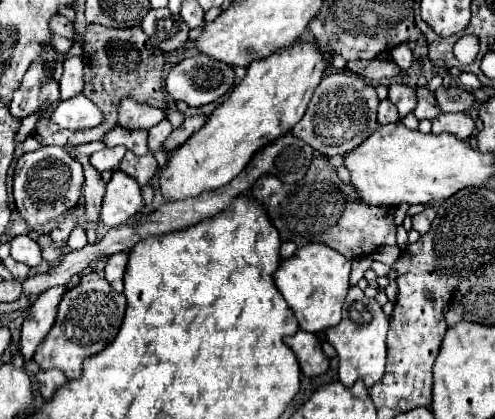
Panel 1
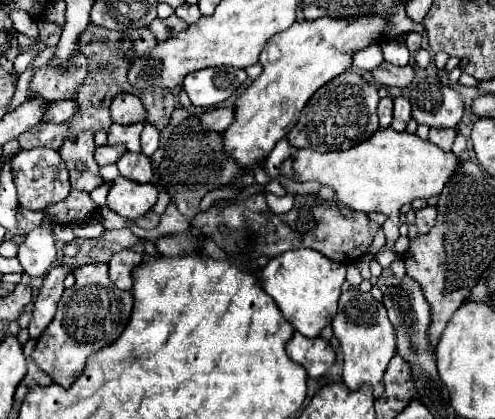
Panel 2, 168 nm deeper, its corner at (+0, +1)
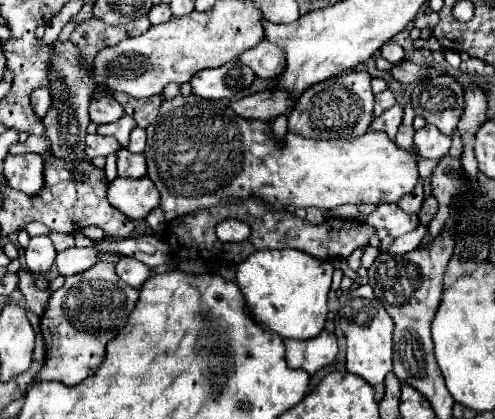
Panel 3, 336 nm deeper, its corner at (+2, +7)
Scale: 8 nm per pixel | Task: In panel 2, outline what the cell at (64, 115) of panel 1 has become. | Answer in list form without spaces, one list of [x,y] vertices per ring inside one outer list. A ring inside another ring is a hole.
[[[56,101],[56,103],[50,103],[50,111],[46,113],[46,119],[42,119],[42,121],[66,123],[76,113],[78,113],[78,103],[76,101]]]

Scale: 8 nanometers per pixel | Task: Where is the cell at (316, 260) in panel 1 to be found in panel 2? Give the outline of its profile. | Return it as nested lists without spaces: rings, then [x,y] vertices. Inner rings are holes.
[[[310,249],[286,251],[274,257],[260,271],[262,287],[284,313],[284,317],[306,337],[318,337],[320,331],[332,323],[338,311],[338,299],[342,295],[342,283],[346,281],[346,265],[334,263],[326,255]]]

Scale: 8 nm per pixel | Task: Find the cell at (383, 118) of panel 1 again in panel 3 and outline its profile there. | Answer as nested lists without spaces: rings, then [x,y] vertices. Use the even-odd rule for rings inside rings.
[[[388,89],[382,91],[382,93],[378,93],[378,95],[376,95],[376,105],[374,105],[374,115],[378,117],[378,115],[384,113],[386,109],[390,109],[394,103],[396,103],[396,99],[394,99],[394,95],[392,95]]]

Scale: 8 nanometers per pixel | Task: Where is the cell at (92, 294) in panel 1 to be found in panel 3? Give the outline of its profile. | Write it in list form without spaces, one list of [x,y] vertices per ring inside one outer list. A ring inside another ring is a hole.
[[[98,261],[88,271],[66,277],[64,285],[52,293],[40,321],[46,359],[36,379],[56,379],[66,385],[76,385],[92,375],[104,361],[106,343],[126,325],[136,301],[138,291],[116,275],[114,263],[110,261]]]

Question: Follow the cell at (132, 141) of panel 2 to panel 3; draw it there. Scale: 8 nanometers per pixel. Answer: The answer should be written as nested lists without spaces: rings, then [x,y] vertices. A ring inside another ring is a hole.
[[[124,115],[124,117],[118,119],[116,123],[98,125],[96,133],[98,133],[98,135],[110,135],[110,137],[118,139],[118,143],[120,143],[122,147],[126,147],[126,145],[128,145],[128,135],[130,135],[130,131],[132,131],[134,127],[136,127],[136,121],[132,121],[132,117],[128,117],[128,115]]]

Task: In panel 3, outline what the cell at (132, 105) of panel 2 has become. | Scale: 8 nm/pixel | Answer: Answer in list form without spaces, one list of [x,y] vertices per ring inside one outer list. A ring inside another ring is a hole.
[[[104,91],[104,93],[96,93],[96,97],[92,97],[88,113],[90,113],[92,123],[102,125],[102,123],[118,121],[124,115],[124,109],[112,95],[108,95]]]

